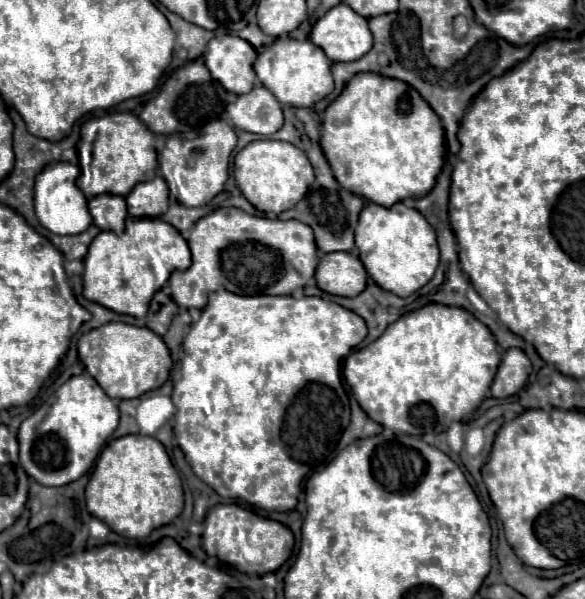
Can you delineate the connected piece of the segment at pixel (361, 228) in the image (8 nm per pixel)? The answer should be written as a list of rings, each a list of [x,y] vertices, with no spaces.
[[[397,202],[391,208],[367,204],[355,228],[355,244],[359,258],[375,284],[403,298],[425,286],[433,278],[439,264],[435,230],[415,208],[407,208],[403,202]]]

